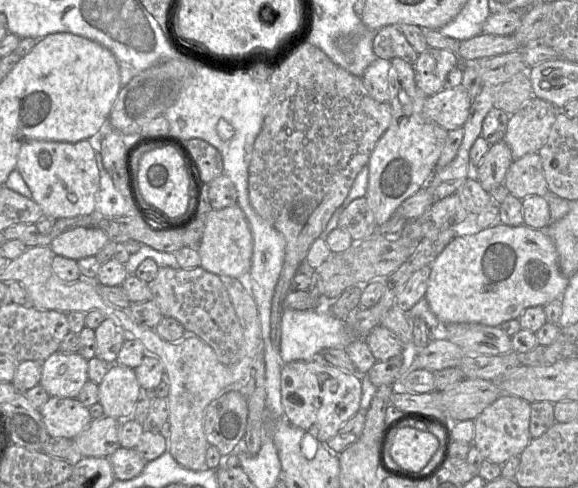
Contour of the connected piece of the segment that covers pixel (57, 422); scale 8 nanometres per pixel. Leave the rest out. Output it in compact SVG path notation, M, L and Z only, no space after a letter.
M50 397L39 411L53 439L74 439L93 420L89 408L76 398Z

